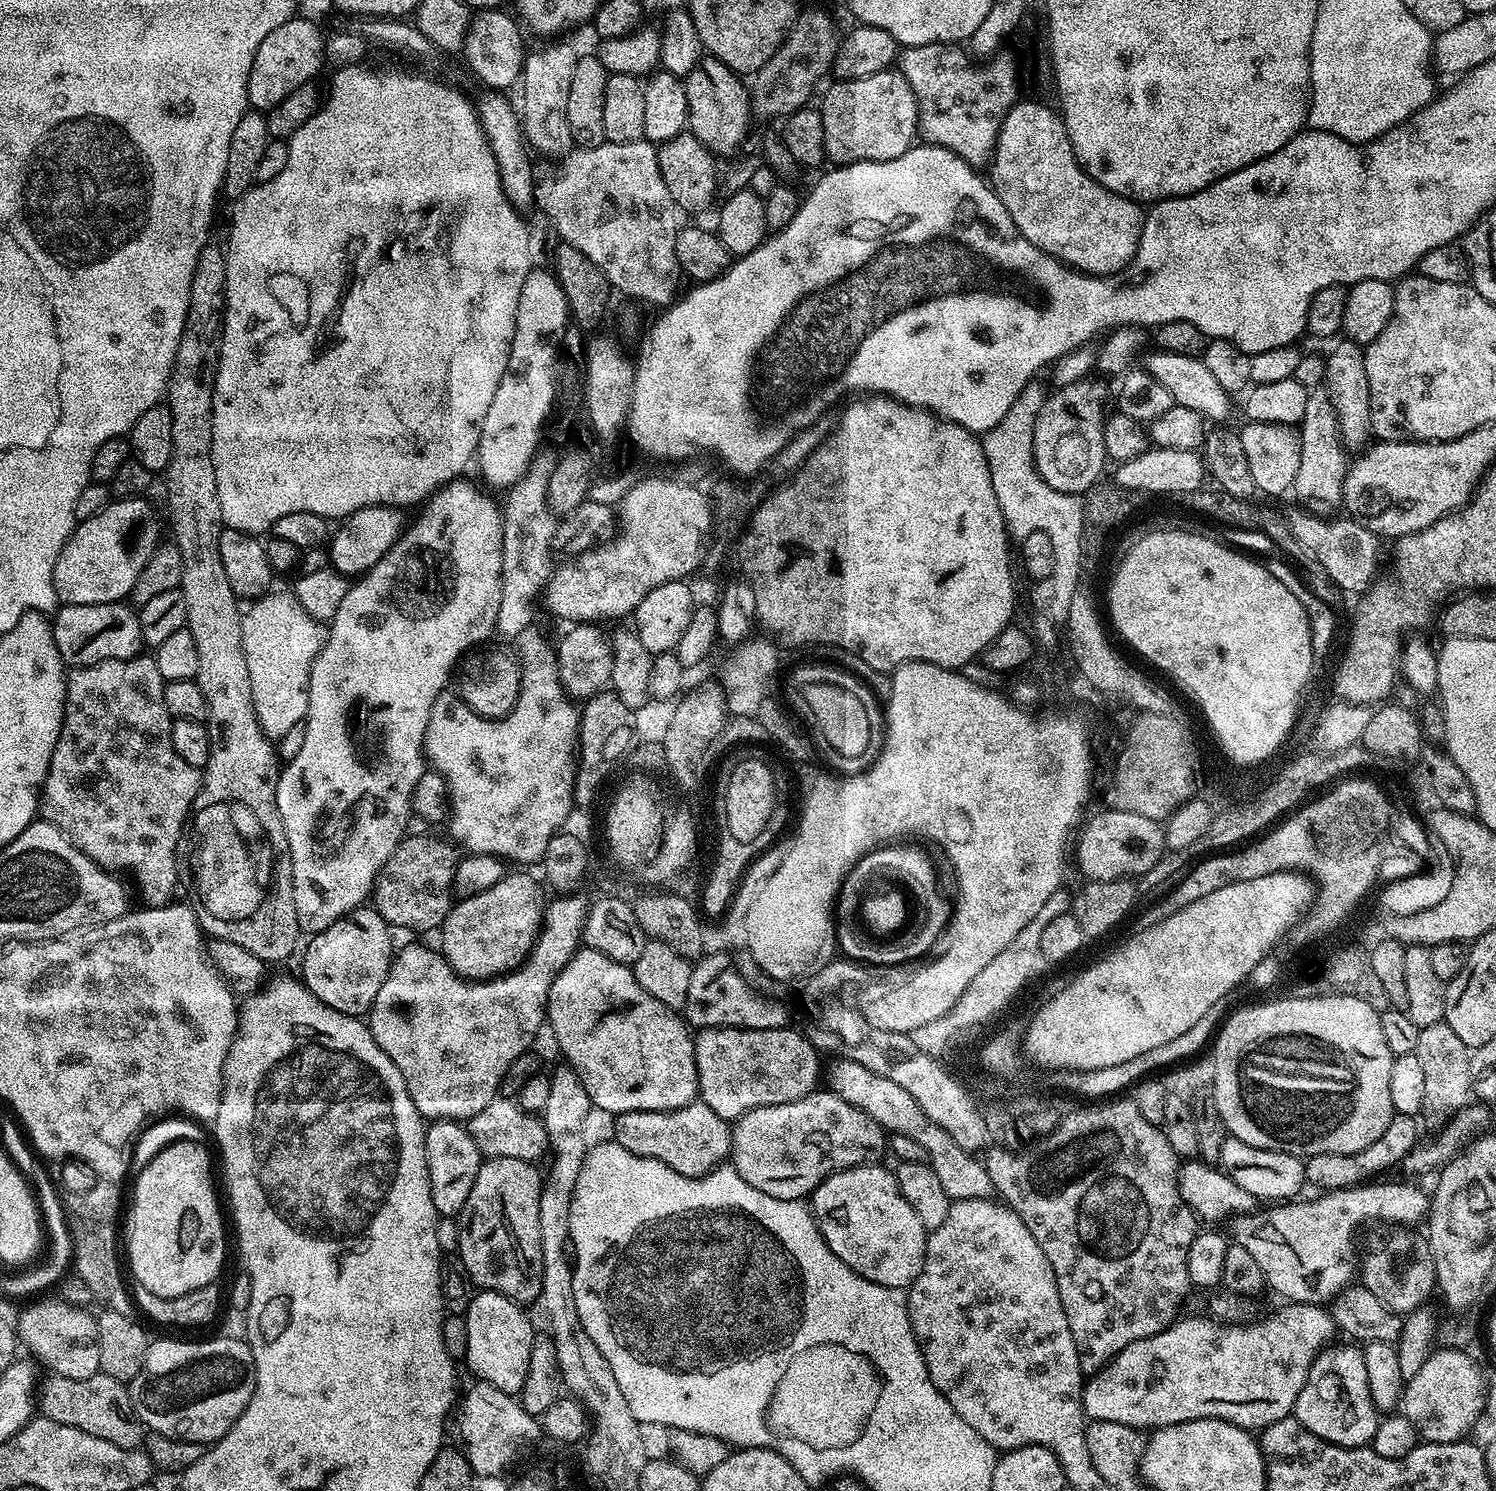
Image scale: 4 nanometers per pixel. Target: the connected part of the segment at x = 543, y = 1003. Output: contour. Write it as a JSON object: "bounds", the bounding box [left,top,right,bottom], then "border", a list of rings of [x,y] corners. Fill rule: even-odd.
{"bounds":[366,894,590,1122],"border":[[[580,894],[557,896],[560,896],[557,900],[547,901],[544,922],[527,960],[503,976],[466,980],[447,964],[435,947],[427,948],[424,944],[408,944],[393,955],[386,982],[382,982],[378,998],[374,998],[372,1008],[366,1013],[366,1023],[372,1031],[374,1042],[378,1042],[390,1062],[398,1066],[414,1106],[429,1121],[466,1122],[478,1114],[482,1106],[496,1099],[502,1078],[506,1070],[510,1070],[510,1062],[529,1051],[533,1047],[531,1044],[536,1031],[545,1027],[550,986],[581,947],[584,919],[590,907],[589,901]]]}

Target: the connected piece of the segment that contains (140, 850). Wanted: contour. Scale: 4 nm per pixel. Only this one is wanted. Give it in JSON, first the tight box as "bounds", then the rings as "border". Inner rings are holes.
{"bounds":[38,654,202,906],"border":[[[141,654],[139,656],[133,656],[130,660],[103,660],[97,664],[87,664],[84,668],[72,668],[67,673],[66,683],[64,685],[64,717],[62,718],[62,726],[60,727],[60,733],[58,734],[58,742],[54,746],[54,754],[50,758],[50,770],[46,774],[44,779],[44,787],[40,790],[40,807],[38,809],[39,815],[43,819],[47,820],[49,824],[52,824],[56,828],[62,829],[62,831],[68,833],[69,840],[78,849],[82,850],[82,854],[89,856],[93,862],[100,865],[101,868],[107,868],[109,870],[120,870],[116,868],[126,868],[132,872],[136,878],[137,884],[140,886],[141,892],[144,894],[143,903],[148,906],[163,906],[173,899],[172,891],[176,888],[176,868],[178,872],[178,860],[176,864],[176,847],[182,844],[182,837],[186,832],[186,825],[188,823],[189,815],[192,811],[192,803],[194,798],[200,792],[200,785],[202,783],[201,769],[190,766],[186,762],[182,762],[182,758],[178,758],[178,754],[174,750],[174,742],[172,741],[172,721],[174,717],[166,710],[166,702],[164,701],[164,685],[166,681],[162,678],[162,674],[158,674],[158,666],[155,659],[151,655]]]}

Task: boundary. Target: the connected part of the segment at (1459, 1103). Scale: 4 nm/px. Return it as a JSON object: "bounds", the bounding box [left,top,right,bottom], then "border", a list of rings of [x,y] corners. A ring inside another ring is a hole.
{"bounds":[1413,1021,1471,1119],"border":[[[1444,1021],[1420,1029],[1418,1046],[1413,1055],[1418,1058],[1422,1071],[1425,1072],[1425,1097],[1423,1099],[1424,1112],[1447,1119],[1460,1108],[1465,1107],[1471,1097],[1470,1060],[1471,1053],[1458,1034],[1450,1029]]]}

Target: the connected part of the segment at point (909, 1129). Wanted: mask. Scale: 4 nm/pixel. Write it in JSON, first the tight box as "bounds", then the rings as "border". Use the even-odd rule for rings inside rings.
{"bounds":[829,1059,995,1200],"border":[[[847,1059],[838,1062],[832,1070],[829,1084],[831,1091],[856,1108],[862,1109],[883,1131],[906,1134],[921,1143],[928,1152],[929,1164],[940,1179],[942,1190],[946,1191],[949,1200],[987,1199],[989,1194],[995,1191],[988,1177],[987,1165],[983,1161],[978,1162],[973,1153],[968,1153],[958,1146],[948,1131],[930,1119],[912,1094],[907,1093],[893,1079],[874,1074],[860,1063]]]}

